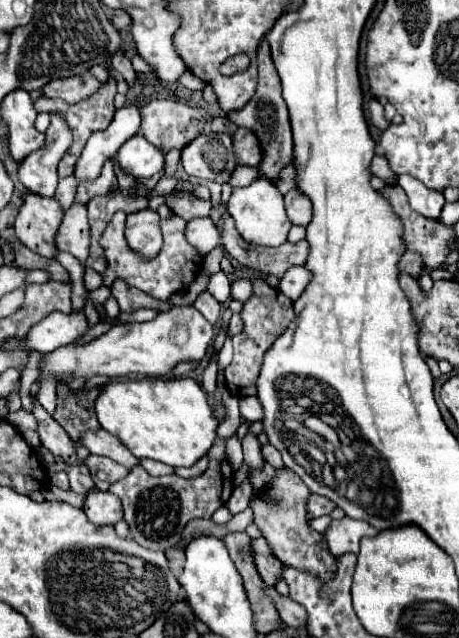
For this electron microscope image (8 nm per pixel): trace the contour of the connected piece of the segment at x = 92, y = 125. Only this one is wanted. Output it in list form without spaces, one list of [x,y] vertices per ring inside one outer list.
[[[110,79],[110,83],[108,83],[108,85],[102,85],[96,95],[92,95],[92,97],[88,97],[88,99],[76,103],[76,105],[68,105],[68,103],[64,103],[62,99],[48,99],[48,97],[40,97],[38,101],[34,101],[34,109],[36,109],[38,113],[42,113],[42,111],[46,111],[46,113],[54,111],[54,113],[58,113],[60,117],[66,117],[72,133],[76,133],[76,139],[74,139],[72,147],[68,149],[68,153],[66,153],[66,155],[62,157],[62,161],[59,162],[58,175],[60,178],[67,177],[73,173],[81,152],[86,145],[86,141],[88,141],[88,137],[90,137],[94,131],[102,131],[102,129],[106,129],[106,127],[110,125],[110,121],[112,121],[112,117],[114,117],[114,111],[116,111],[116,109],[114,109],[114,95],[116,95],[116,81]]]

